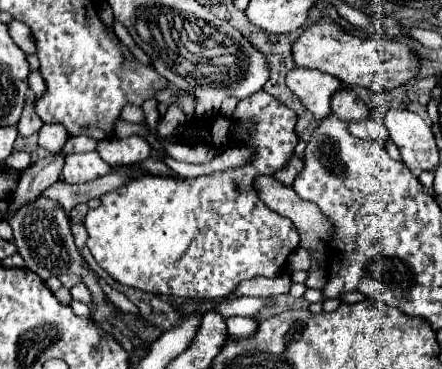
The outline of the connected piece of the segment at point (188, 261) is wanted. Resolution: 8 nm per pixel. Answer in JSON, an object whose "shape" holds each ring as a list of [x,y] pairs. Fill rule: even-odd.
{"shape":[[[254,93],[252,97],[238,103],[232,117],[220,115],[216,119],[196,119],[190,127],[186,127],[186,137],[196,143],[208,143],[214,147],[224,147],[232,139],[228,137],[232,129],[232,121],[248,119],[250,125],[250,137],[246,143],[256,149],[256,157],[252,163],[240,167],[240,169],[228,169],[220,173],[210,173],[208,177],[196,177],[186,181],[174,181],[170,177],[162,175],[148,175],[138,177],[136,181],[130,181],[124,185],[124,189],[118,189],[116,193],[108,193],[100,197],[102,205],[98,209],[90,209],[84,225],[88,229],[88,249],[94,255],[96,263],[118,283],[126,287],[134,287],[144,293],[152,295],[166,295],[166,297],[182,297],[182,299],[220,299],[230,295],[238,283],[252,279],[252,277],[274,277],[278,275],[292,249],[298,247],[298,231],[286,217],[278,215],[276,211],[268,209],[256,195],[252,181],[258,175],[274,175],[278,169],[282,169],[288,161],[288,157],[294,153],[294,147],[298,143],[298,137],[294,133],[296,125],[296,113],[284,105],[280,105],[276,99],[272,99],[268,93]],[[234,185],[240,185],[240,193],[234,189]]]}

